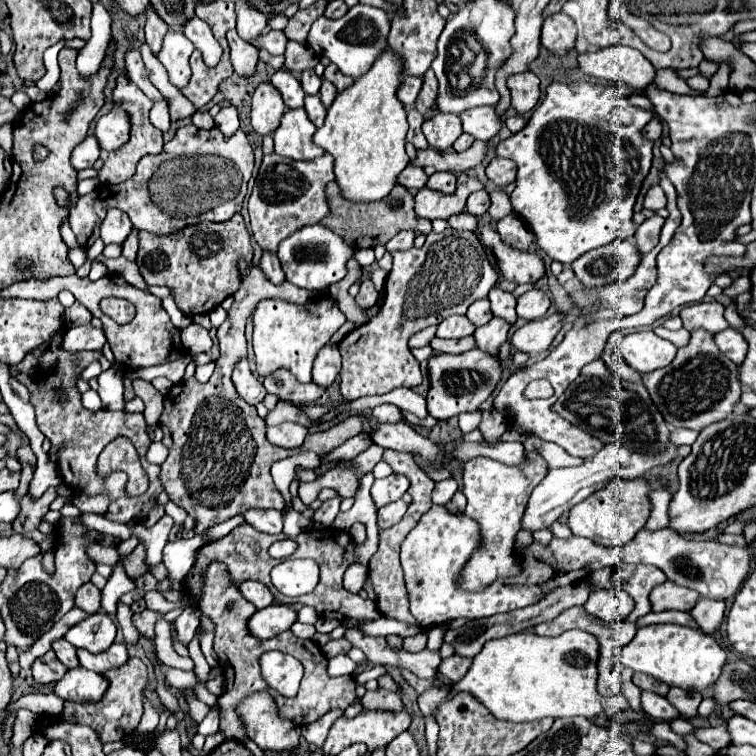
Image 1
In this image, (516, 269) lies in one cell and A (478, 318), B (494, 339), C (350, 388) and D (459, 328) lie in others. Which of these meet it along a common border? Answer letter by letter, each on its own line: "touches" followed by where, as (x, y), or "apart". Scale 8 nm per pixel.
A: apart
B: apart
C: touches (482, 243)
D: apart

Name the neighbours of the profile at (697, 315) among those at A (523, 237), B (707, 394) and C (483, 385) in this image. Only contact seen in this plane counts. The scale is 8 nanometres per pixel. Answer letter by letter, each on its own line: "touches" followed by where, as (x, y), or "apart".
A: apart
B: touches (704, 329)
C: apart

